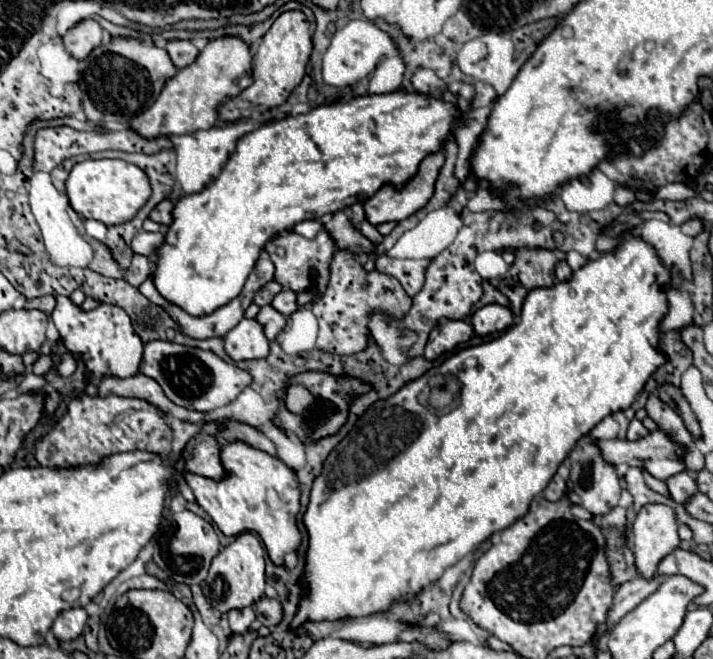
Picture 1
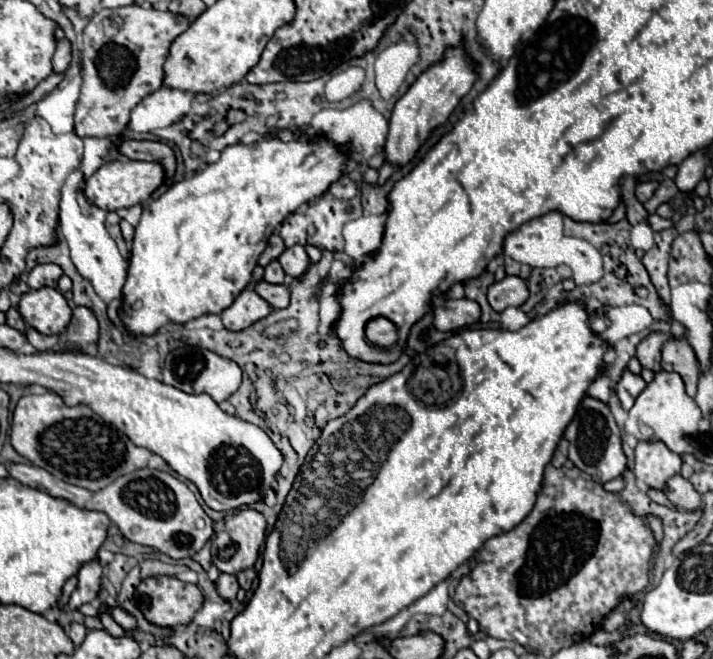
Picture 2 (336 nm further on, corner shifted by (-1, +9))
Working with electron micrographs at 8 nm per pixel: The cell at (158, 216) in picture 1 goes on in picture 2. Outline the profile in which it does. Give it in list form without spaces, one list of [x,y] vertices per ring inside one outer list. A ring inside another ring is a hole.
[[[122,138],[118,142],[118,152],[128,156],[130,160],[150,160],[150,162],[160,162],[166,170],[166,176],[172,178],[176,170],[176,160],[174,152],[168,144],[164,142],[152,142],[152,140],[126,140]]]

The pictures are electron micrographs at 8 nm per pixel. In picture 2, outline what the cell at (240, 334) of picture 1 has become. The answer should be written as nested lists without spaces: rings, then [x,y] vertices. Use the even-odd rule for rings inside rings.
[[[252,288],[242,290],[242,294],[228,306],[220,318],[224,322],[224,328],[228,330],[244,330],[256,320],[262,320],[270,314],[270,306],[266,300],[262,300]]]

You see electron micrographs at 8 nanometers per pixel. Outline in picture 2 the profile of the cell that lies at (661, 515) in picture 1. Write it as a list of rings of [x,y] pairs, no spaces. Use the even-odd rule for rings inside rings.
[[[638,442],[634,452],[636,452],[634,474],[650,488],[664,490],[666,480],[680,472],[682,466],[680,456],[666,450],[662,442]]]

